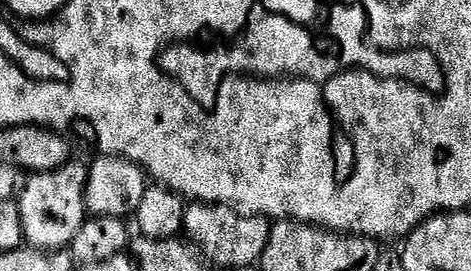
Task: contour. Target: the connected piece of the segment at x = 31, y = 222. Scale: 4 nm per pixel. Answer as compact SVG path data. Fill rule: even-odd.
M69 162L53 172L29 175L28 185L18 196L25 241L41 250L67 249L82 230L86 219L84 191L88 185L88 164Z

